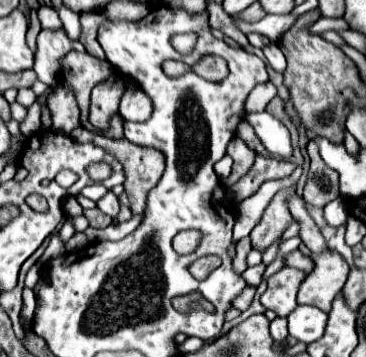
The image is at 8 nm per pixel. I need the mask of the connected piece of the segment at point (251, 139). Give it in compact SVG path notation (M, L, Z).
M241 122L239 126L237 126L237 136L253 150L253 152L257 152L257 154L265 154L265 156L269 156L269 152L265 150L265 146L257 140L257 134L253 132L253 126L249 124L249 122Z

